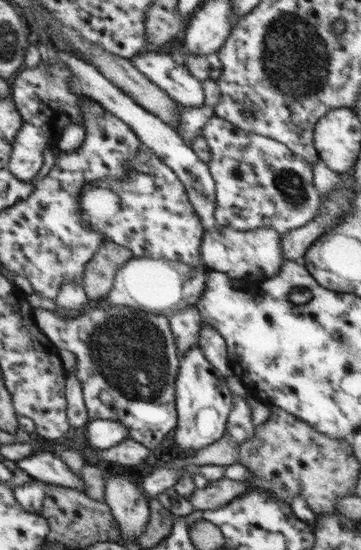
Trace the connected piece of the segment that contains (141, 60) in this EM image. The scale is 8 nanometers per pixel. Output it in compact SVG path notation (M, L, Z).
M144 51L129 60L153 85L182 106L204 104L202 81L195 79L186 66L176 63L172 55Z

